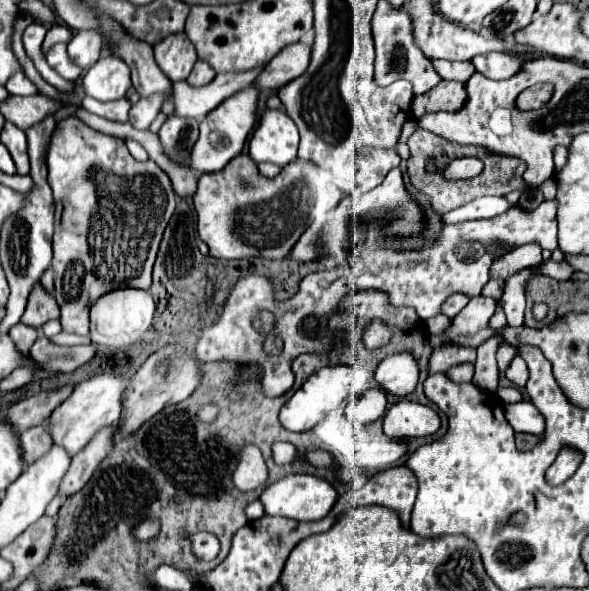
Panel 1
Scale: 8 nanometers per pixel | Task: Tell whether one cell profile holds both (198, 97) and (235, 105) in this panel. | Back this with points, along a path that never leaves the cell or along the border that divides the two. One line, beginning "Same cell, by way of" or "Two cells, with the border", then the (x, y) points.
Two cells, with the border (200, 122), (214, 108), (222, 104), (224, 100), (233, 96), (242, 88), (255, 83)

